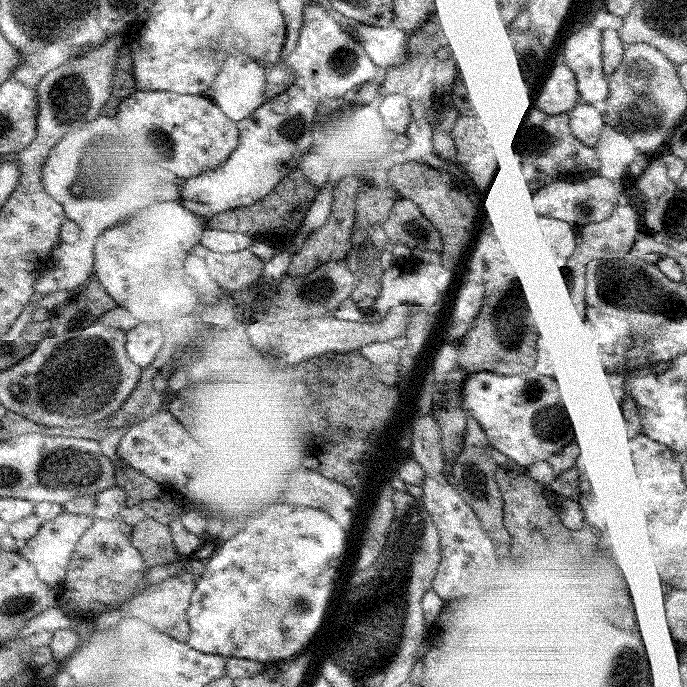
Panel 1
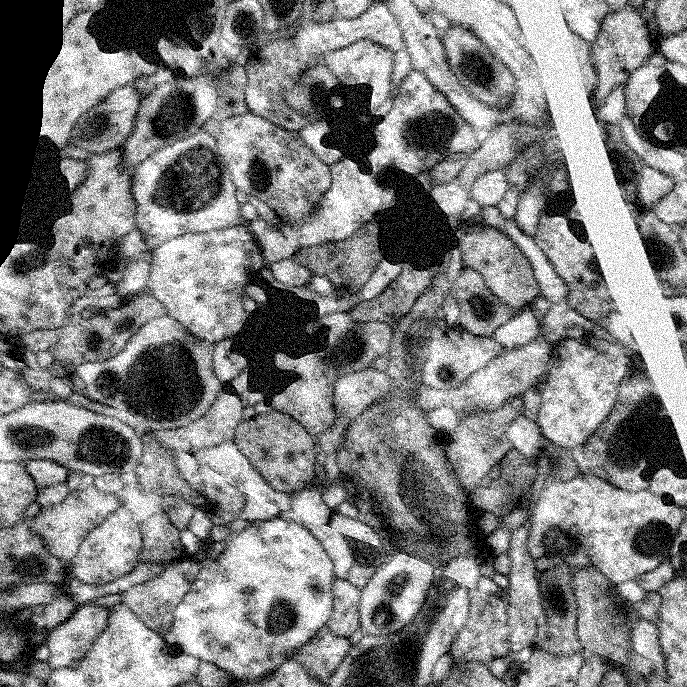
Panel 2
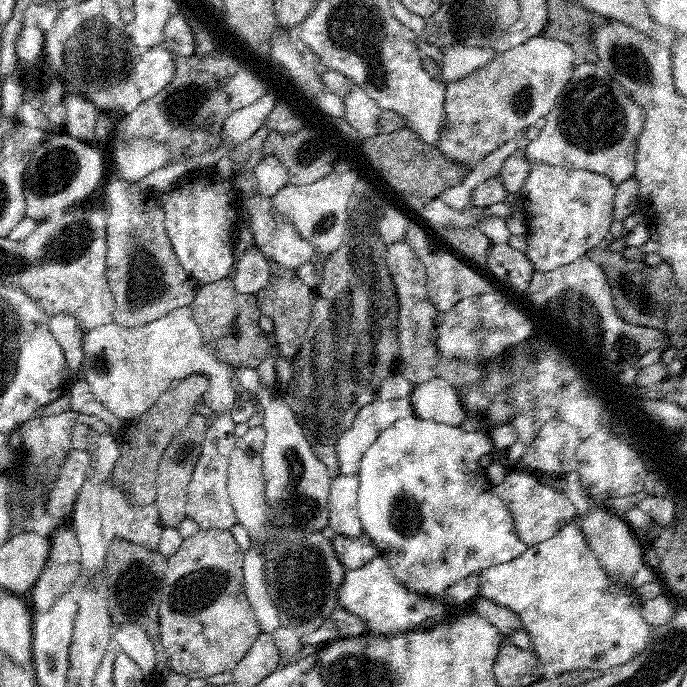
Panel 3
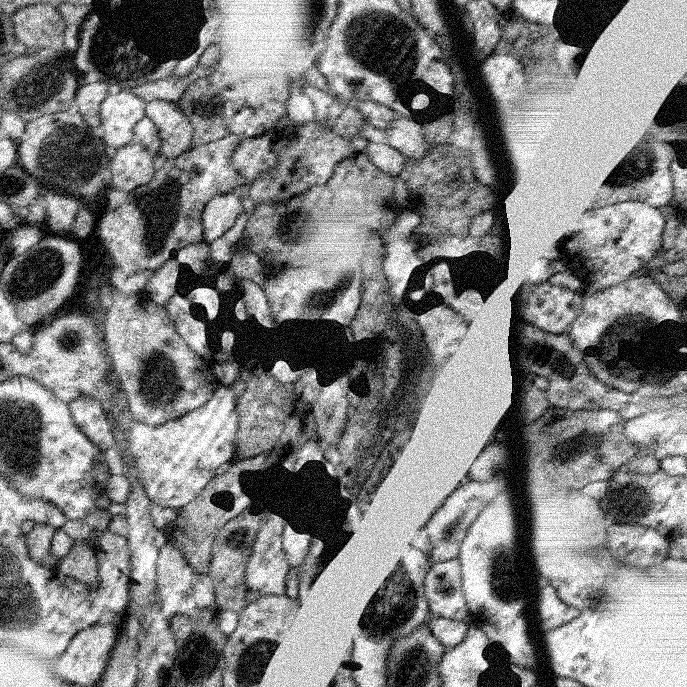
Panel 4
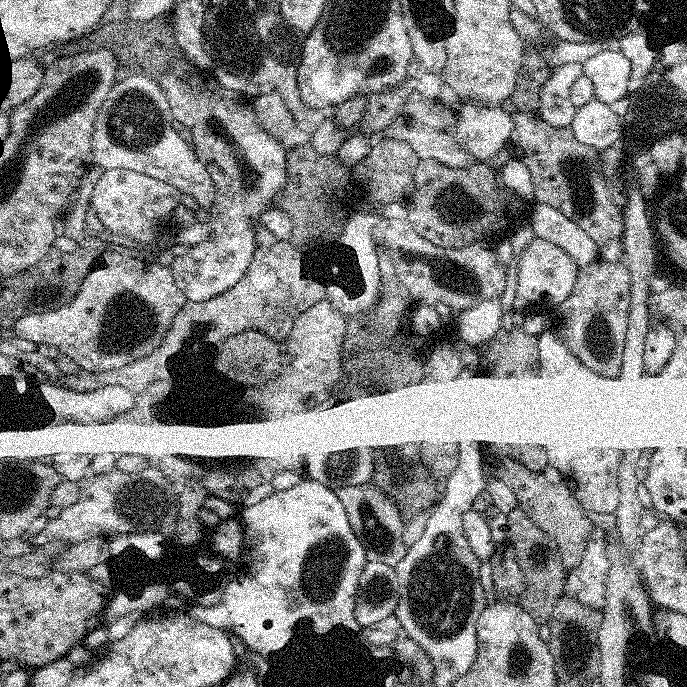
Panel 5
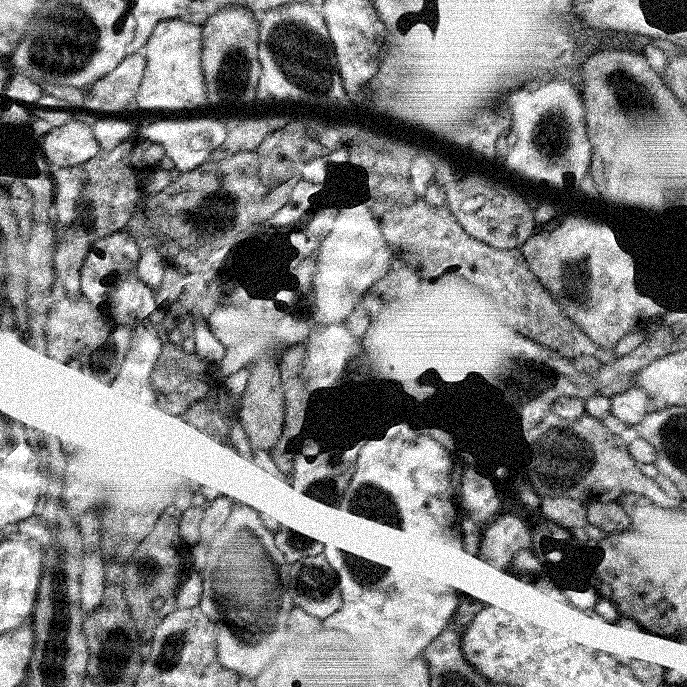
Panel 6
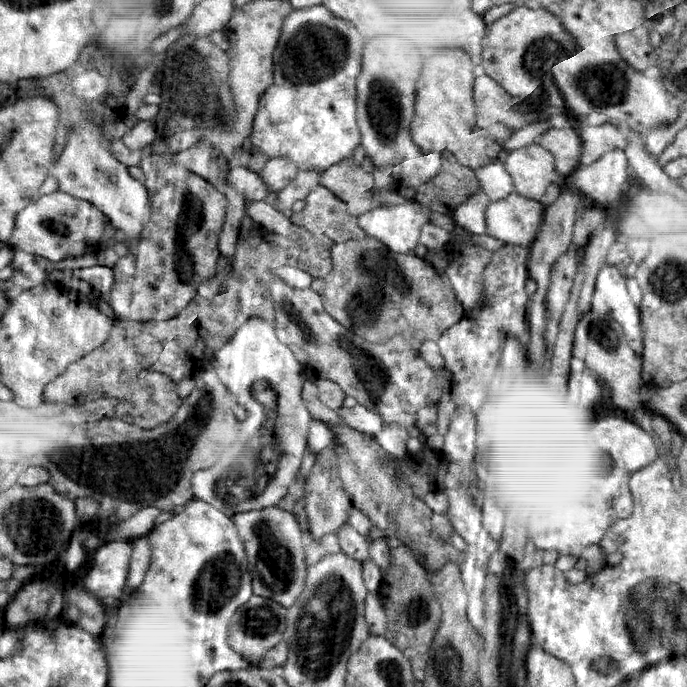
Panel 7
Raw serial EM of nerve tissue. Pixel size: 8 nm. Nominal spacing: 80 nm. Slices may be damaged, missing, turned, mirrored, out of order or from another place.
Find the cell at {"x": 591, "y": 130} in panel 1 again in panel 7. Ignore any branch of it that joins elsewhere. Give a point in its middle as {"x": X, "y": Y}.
{"x": 514, "y": 220}

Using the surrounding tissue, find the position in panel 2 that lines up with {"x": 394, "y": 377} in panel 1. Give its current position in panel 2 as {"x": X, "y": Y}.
{"x": 447, "y": 441}

